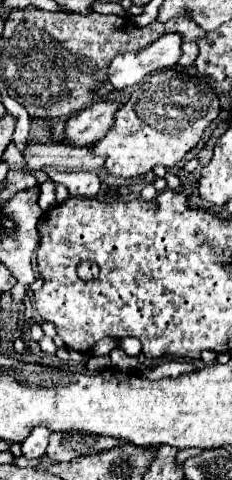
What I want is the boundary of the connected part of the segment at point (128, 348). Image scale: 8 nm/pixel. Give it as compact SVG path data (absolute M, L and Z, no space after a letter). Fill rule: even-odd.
M133 337L121 339L117 345L119 345L127 355L131 355L131 357L137 357L137 355L141 353L141 343L139 343L137 339L133 339Z

